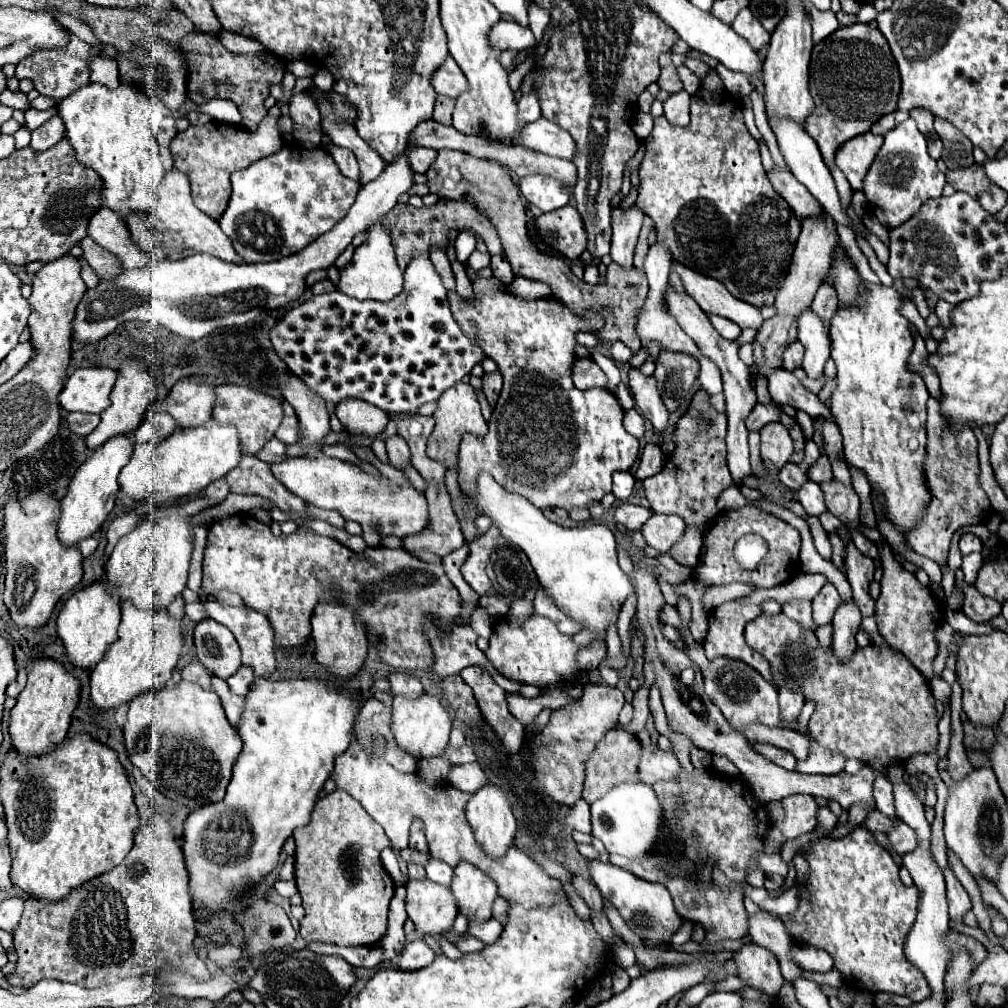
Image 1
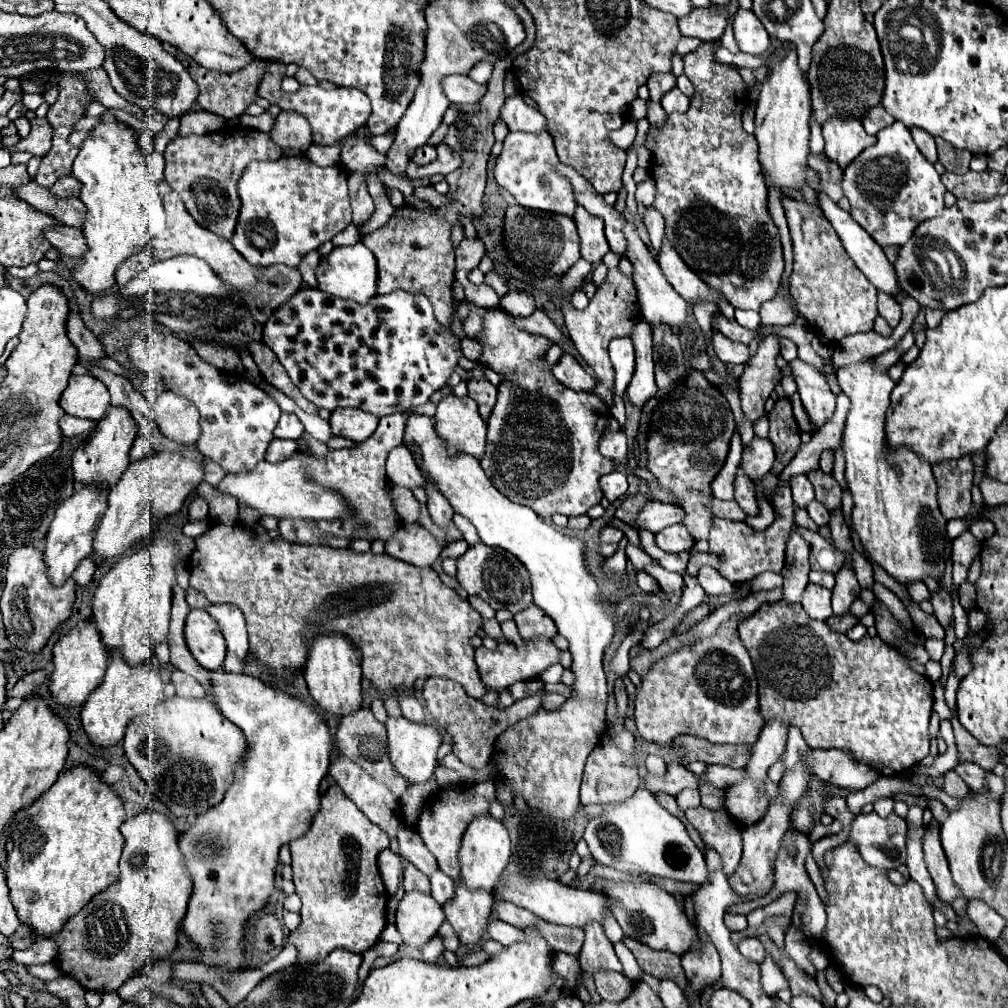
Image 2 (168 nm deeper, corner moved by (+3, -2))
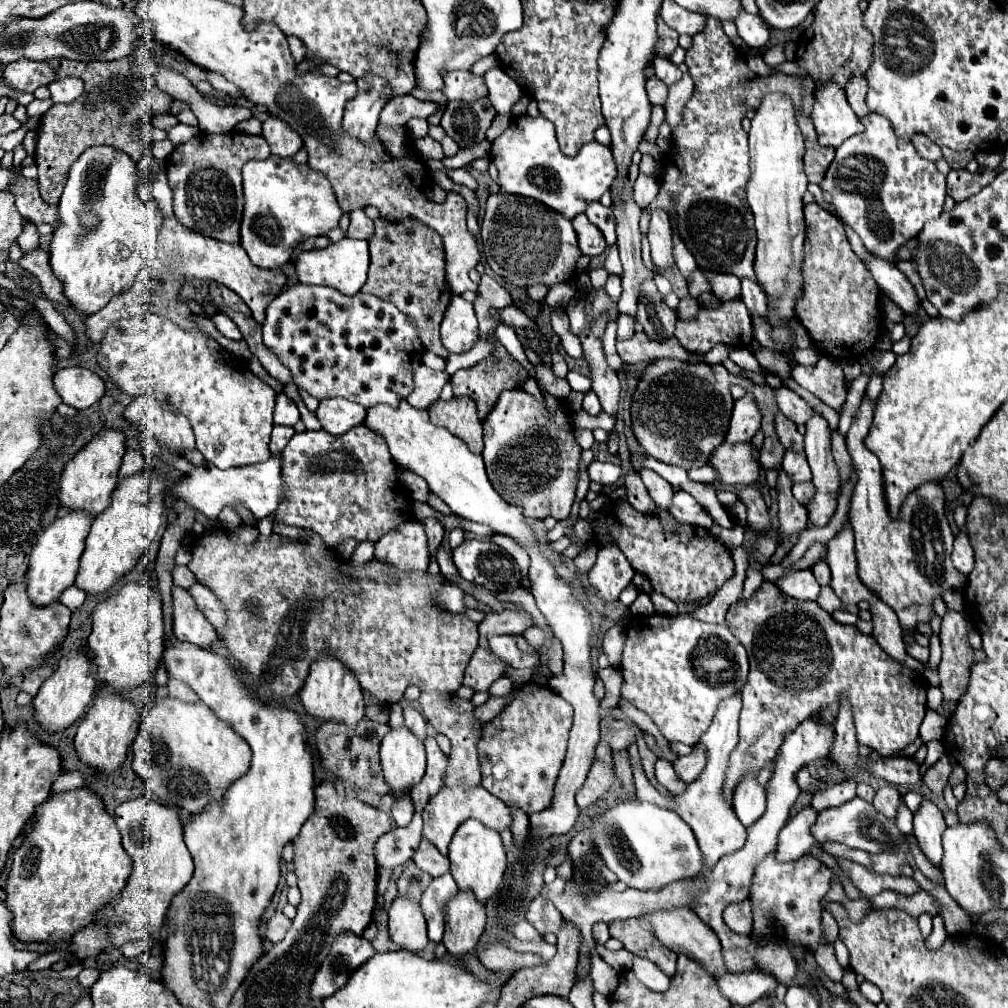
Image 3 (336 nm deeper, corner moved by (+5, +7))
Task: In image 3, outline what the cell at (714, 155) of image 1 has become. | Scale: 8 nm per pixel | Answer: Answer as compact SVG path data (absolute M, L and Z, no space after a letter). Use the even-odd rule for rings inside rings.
M707 17L705 21L705 29L701 33L697 33L693 37L693 45L687 51L685 57L685 65L689 67L689 75L695 81L695 91L693 97L689 99L689 103L685 105L683 111L683 121L681 127L677 129L677 135L673 137L671 149L667 153L669 161L665 165L665 173L659 179L659 197L651 203L653 207L661 207L665 211L669 211L671 207L677 209L679 215L679 231L681 231L681 239L685 241L687 249L695 255L697 263L705 269L711 271L721 271L721 273L733 273L739 279L753 279L755 281L755 273L753 273L753 261L755 261L755 225L753 225L753 213L745 201L745 183L749 181L749 147L748 134L743 131L741 121L747 113L747 109L753 106L759 106L765 93L779 92L787 95L793 101L795 107L795 117L797 117L797 125L803 133L805 139L805 173L809 183L820 184L821 175L825 175L825 167L829 167L829 163L833 161L835 149L833 147L821 147L817 143L817 133L813 129L813 121L811 117L803 115L803 91L813 91L813 79L811 77L793 77L793 75L769 75L769 77L759 77L755 75L745 59L741 57L741 53L731 45L729 37L723 33L723 27L717 19Z

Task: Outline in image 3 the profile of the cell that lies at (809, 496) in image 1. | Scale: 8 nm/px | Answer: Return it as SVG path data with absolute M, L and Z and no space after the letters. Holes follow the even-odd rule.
M787 449L785 455L783 455L783 467L793 481L809 481L811 479L809 463L807 463L803 451Z

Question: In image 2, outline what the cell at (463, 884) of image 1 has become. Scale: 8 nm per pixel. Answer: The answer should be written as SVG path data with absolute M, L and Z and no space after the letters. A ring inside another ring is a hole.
M459 878L455 896L443 904L447 922L451 922L461 944L477 944L489 922L493 894L485 890L469 890Z

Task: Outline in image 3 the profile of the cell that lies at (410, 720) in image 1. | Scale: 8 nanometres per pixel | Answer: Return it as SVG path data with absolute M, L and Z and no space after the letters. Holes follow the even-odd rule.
M391 729L381 741L381 769L393 795L407 795L425 773L425 747L407 729Z

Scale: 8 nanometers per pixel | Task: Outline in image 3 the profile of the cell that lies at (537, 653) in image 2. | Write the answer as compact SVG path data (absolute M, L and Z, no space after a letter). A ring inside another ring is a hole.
M479 647L465 669L463 685L473 691L487 691L495 679L505 675L505 667L509 665L501 661L495 653Z

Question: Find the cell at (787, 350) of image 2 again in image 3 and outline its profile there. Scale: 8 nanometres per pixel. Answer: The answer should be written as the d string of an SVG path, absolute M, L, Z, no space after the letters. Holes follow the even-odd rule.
M743 279L743 281L741 281L741 287L743 287L741 299L743 299L743 303L751 309L751 315L761 315L761 317L765 317L767 301L765 301L765 293L763 293L763 289L759 287L759 283L757 283L757 281L751 281L751 279Z

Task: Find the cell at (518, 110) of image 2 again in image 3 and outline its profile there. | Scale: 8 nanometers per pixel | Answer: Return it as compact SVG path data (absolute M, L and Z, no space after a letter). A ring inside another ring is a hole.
M501 67L489 69L485 73L485 83L489 87L489 101L497 113L511 113L513 103L523 95L521 87L517 87Z

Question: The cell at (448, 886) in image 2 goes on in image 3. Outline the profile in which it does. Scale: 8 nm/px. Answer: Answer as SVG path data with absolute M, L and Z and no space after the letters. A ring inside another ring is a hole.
M445 873L441 877L435 877L433 883L425 889L423 899L421 899L421 907L427 919L427 931L429 931L429 939L433 943L439 943L443 937L443 903L449 903L455 895L457 895L457 885L455 879L451 877L451 873Z

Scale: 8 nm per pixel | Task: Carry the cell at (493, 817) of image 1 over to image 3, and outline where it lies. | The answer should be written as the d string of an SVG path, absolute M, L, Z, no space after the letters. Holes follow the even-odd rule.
M477 819L465 821L449 843L451 875L461 891L473 891L479 903L487 903L499 889L505 873L505 849L497 831L485 827Z

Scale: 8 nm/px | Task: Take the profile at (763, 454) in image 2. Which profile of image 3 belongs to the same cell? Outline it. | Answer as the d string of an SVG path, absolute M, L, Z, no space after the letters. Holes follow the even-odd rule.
M721 443L709 455L711 467L717 471L717 479L725 485L751 485L759 477L759 465L751 457L751 443Z

